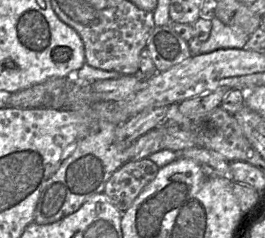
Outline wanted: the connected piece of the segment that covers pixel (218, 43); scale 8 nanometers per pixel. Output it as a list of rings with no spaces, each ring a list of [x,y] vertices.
[[[216,16],[211,19],[212,30],[209,38],[202,42],[200,54],[206,54],[218,49],[244,49],[249,36],[237,26],[229,26],[221,22]]]

